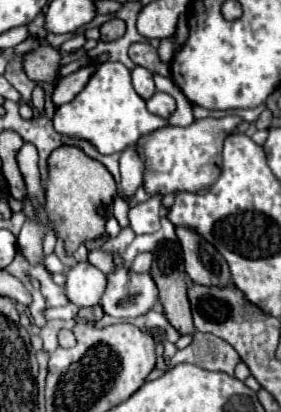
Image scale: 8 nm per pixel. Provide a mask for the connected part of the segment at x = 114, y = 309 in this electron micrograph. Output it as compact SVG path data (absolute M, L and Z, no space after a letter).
M115 253L115 271L107 275L107 291L101 297L101 307L107 315L117 319L145 315L157 301L157 293L151 275L125 269L121 255Z

